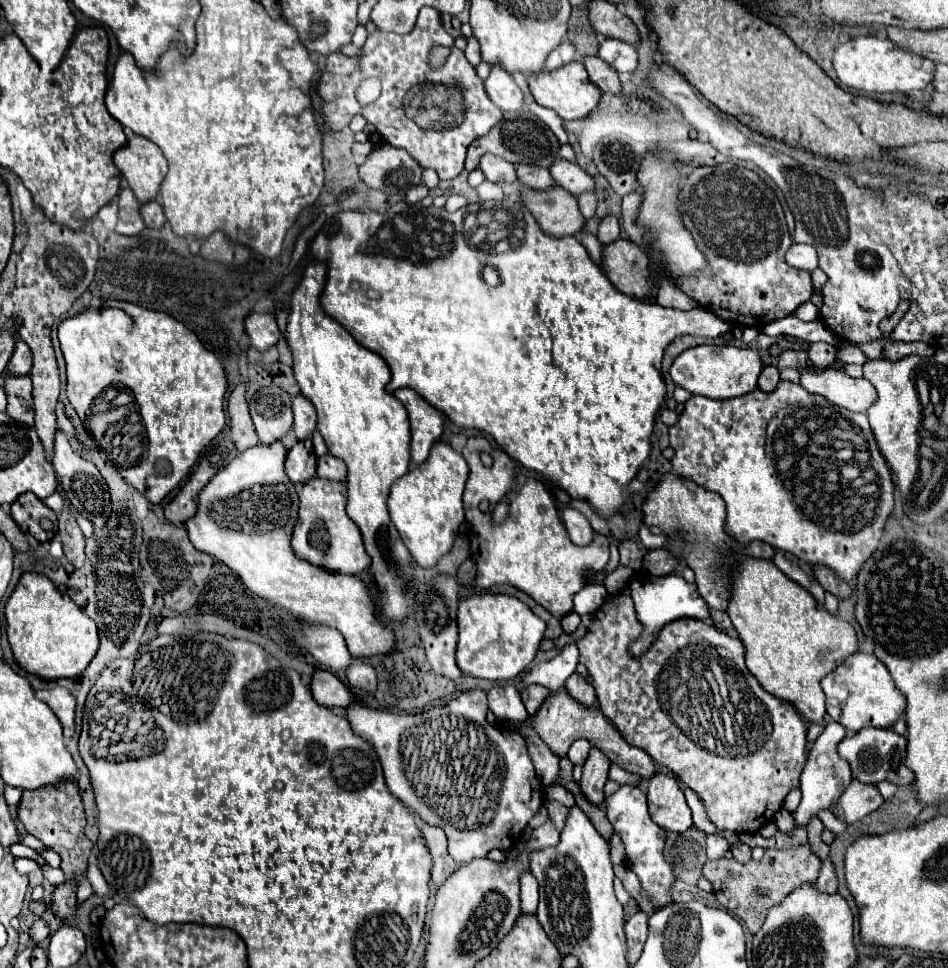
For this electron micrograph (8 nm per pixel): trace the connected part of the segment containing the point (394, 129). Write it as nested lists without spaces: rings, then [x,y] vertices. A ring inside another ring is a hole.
[[[423,7],[419,11],[415,29],[411,33],[399,35],[381,29],[369,33],[361,59],[331,53],[319,81],[319,95],[325,103],[323,111],[327,127],[337,131],[349,125],[355,115],[363,115],[389,145],[405,149],[423,169],[435,169],[439,179],[457,177],[463,171],[465,151],[471,141],[489,133],[491,127],[503,117],[501,109],[487,97],[483,79],[477,77],[475,67],[455,45],[455,39],[443,29],[439,11],[431,7]],[[435,45],[451,49],[449,57],[439,69],[431,69],[429,65],[429,53]],[[367,77],[381,81],[381,95],[377,101],[361,105],[355,91]]]

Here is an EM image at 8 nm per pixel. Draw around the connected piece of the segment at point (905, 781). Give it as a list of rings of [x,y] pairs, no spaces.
[[[875,727],[861,729],[859,733],[845,737],[837,745],[839,755],[847,759],[847,763],[851,765],[853,779],[861,783],[869,783],[869,785],[875,785],[881,781],[891,781],[895,785],[909,785],[913,781],[913,773],[905,765],[905,749],[907,749],[907,739],[903,735],[897,735],[889,727],[887,729],[875,729]]]

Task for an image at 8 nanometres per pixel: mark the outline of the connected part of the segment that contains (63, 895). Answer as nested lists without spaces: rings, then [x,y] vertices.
[[[63,779],[57,785],[47,785],[47,787],[33,789],[33,791],[23,791],[21,801],[17,805],[17,817],[21,819],[25,829],[31,835],[35,835],[47,849],[59,853],[61,871],[65,875],[65,881],[61,885],[55,885],[49,909],[61,921],[73,919],[75,909],[77,909],[77,899],[75,899],[77,883],[87,873],[87,859],[93,849],[93,843],[83,833],[87,819],[85,819],[83,801],[81,801],[77,783],[71,779]]]

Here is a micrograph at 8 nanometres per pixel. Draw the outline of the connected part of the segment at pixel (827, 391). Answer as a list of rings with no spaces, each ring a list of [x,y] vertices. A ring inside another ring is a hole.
[[[809,367],[801,371],[801,385],[809,393],[823,395],[831,403],[845,407],[849,411],[867,411],[875,401],[875,387],[867,379],[855,379],[847,375],[843,369],[815,369]]]

